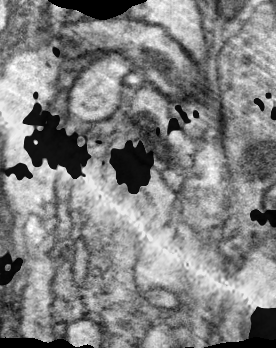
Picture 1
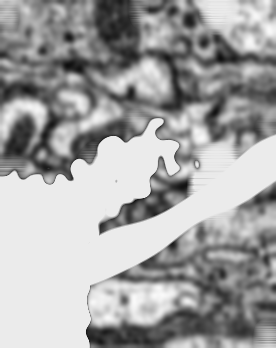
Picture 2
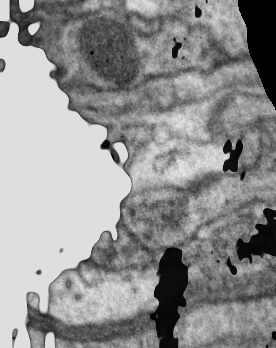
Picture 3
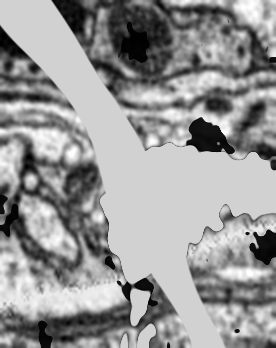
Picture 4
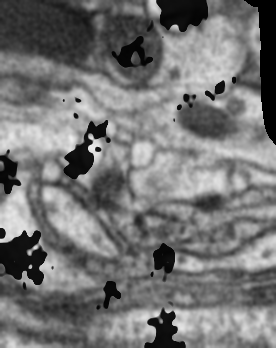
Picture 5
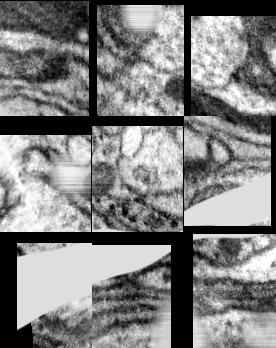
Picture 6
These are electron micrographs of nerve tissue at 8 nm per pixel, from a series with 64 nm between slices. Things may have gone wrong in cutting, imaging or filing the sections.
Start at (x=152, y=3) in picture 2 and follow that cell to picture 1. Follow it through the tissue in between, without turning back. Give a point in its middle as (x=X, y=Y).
(x=269, y=197)

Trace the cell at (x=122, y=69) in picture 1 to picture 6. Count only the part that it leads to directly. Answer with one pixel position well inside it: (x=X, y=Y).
(x=56, y=212)

